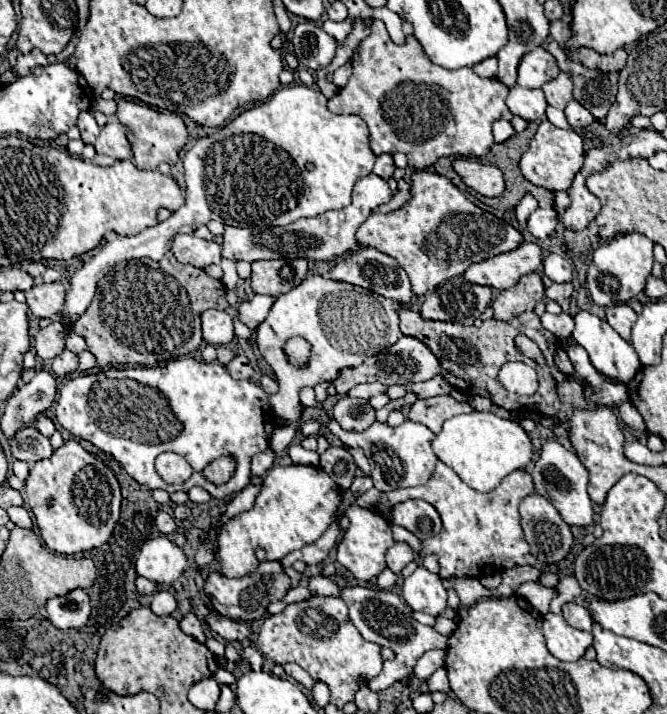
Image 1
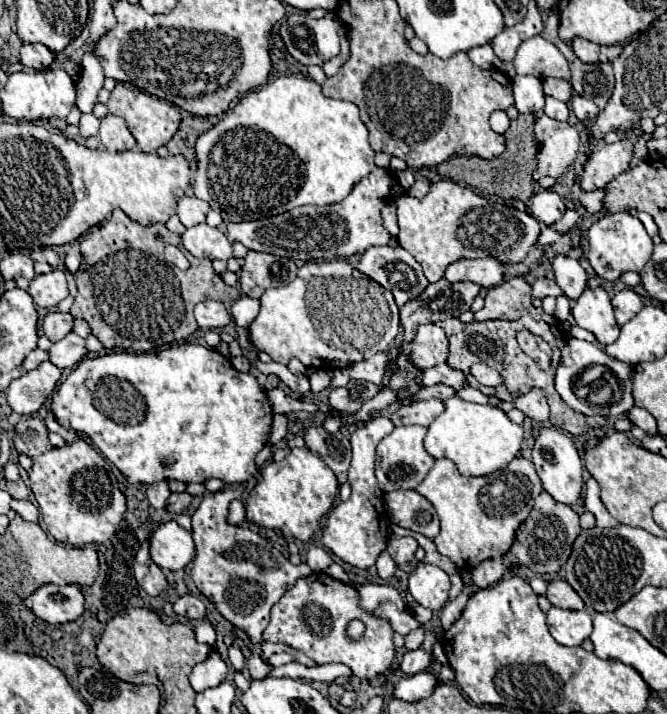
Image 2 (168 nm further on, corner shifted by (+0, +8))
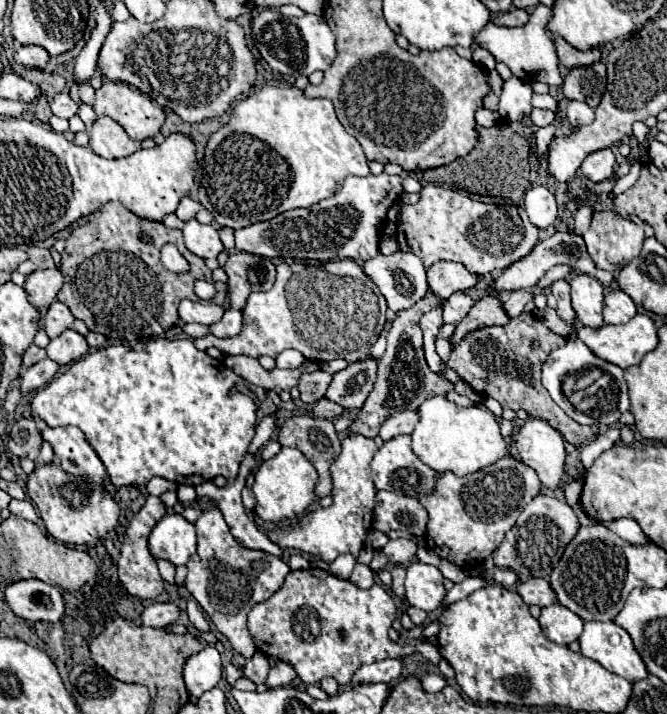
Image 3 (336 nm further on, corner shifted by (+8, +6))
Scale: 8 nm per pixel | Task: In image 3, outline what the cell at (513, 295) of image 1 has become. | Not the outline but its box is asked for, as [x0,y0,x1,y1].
[451,294,509,344]

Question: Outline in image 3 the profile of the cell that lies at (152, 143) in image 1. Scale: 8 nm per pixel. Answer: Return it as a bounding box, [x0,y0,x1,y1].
[93,80,165,142]

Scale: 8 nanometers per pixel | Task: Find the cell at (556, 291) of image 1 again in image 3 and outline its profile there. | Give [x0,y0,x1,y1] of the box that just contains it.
[501,290,533,318]

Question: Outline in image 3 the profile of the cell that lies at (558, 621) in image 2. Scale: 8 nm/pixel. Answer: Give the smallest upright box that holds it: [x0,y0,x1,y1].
[539,604,583,644]

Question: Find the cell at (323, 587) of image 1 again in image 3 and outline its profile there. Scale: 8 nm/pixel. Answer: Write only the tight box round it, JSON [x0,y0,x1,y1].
[195,454,283,556]

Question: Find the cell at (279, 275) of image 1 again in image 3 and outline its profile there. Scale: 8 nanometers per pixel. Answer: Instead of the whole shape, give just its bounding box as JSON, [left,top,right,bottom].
[223,252,275,310]

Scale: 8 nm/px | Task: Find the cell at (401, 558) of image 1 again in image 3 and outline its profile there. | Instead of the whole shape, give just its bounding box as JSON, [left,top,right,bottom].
[383,538,417,566]

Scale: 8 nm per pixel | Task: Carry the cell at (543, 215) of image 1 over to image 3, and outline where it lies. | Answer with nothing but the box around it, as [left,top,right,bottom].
[525,186,557,230]

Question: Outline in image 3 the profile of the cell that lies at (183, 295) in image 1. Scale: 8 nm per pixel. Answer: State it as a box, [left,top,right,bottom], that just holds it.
[57,202,227,344]

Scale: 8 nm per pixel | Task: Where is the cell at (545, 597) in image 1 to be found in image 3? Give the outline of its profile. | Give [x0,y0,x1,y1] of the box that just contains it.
[579,622,649,682]

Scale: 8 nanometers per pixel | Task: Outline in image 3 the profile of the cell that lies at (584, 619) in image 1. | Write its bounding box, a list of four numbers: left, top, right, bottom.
[517,578,555,608]

